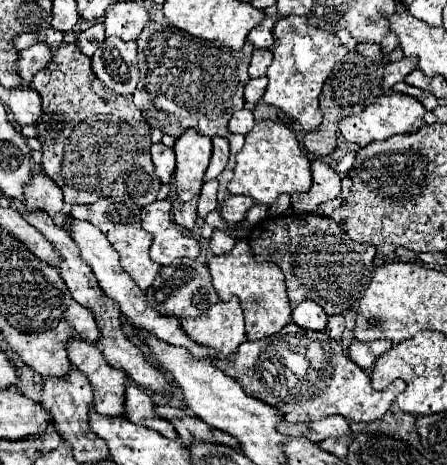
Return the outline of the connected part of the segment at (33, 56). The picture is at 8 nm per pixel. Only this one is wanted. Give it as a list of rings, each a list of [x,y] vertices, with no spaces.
[[[36,44],[30,46],[26,50],[18,52],[18,60],[16,60],[16,68],[18,68],[18,76],[22,78],[22,88],[32,86],[32,78],[36,72],[40,72],[42,68],[46,68],[52,60],[52,52],[48,48],[48,44]]]

